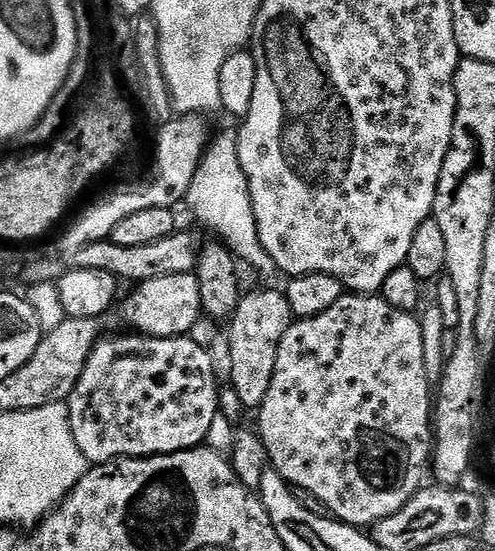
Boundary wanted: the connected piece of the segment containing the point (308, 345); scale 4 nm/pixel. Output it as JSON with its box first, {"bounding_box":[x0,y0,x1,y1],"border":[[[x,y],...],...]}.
{"bounding_box":[257,294,433,530],"border":[[[344,294],[344,296],[342,296],[337,302],[333,302],[333,306],[329,306],[329,310],[325,310],[325,314],[317,314],[316,316],[296,319],[294,323],[292,323],[291,328],[285,334],[285,338],[281,338],[281,346],[277,350],[277,366],[273,370],[273,378],[269,382],[269,394],[265,394],[262,404],[260,404],[257,409],[257,415],[259,415],[257,431],[259,437],[263,439],[263,445],[267,451],[267,459],[270,467],[279,473],[279,477],[281,477],[282,480],[287,481],[288,485],[290,485],[292,489],[298,490],[300,493],[320,500],[323,503],[324,509],[326,509],[334,519],[342,520],[345,524],[352,524],[355,528],[363,530],[368,526],[374,526],[377,522],[381,522],[385,518],[389,518],[393,514],[397,514],[397,510],[401,510],[401,506],[405,506],[405,502],[409,502],[409,498],[413,498],[413,494],[418,492],[421,485],[424,483],[423,471],[426,473],[429,465],[432,463],[432,409],[433,384],[426,376],[424,343],[422,342],[422,326],[420,324],[420,317],[416,315],[414,311],[395,309],[389,304],[389,302],[383,300],[382,296],[379,294]]]}

